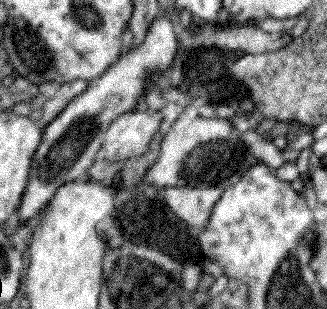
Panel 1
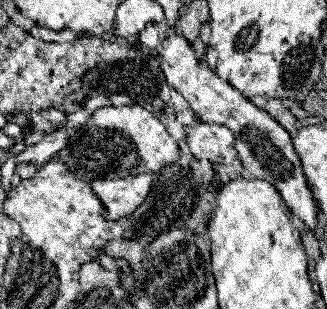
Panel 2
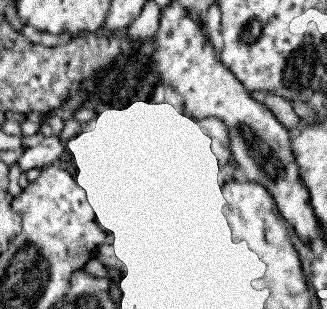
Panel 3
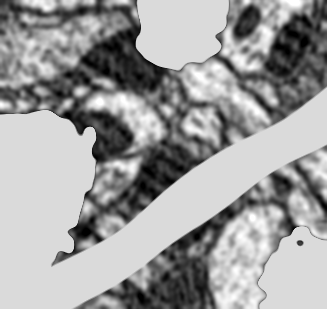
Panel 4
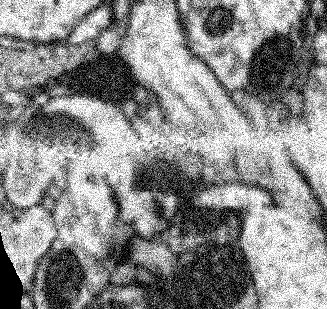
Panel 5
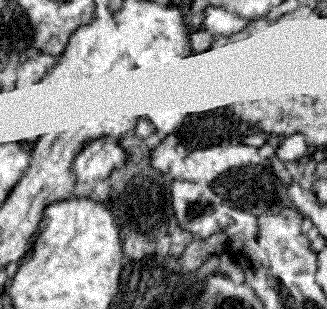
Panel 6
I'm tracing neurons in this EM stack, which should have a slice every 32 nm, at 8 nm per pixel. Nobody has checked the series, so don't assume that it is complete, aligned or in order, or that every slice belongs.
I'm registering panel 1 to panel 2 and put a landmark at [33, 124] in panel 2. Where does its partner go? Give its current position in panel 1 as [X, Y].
[288, 133]

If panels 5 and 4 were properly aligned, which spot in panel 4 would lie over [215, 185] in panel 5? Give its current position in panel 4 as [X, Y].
[241, 208]

